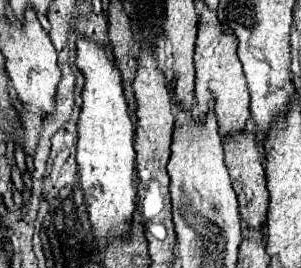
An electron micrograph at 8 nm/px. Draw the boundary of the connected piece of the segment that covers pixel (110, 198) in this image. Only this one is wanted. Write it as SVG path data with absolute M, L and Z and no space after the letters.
M77 36L75 66L85 76L81 90L81 114L77 120L77 164L81 174L81 186L89 218L99 236L101 248L111 236L125 236L129 230L131 214L135 212L135 150L133 150L133 122L127 112L127 100L123 96L121 74L115 68L115 58L105 44Z

